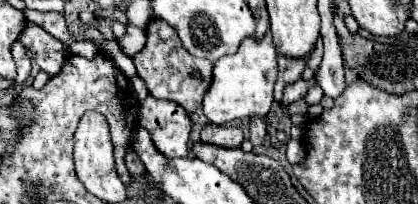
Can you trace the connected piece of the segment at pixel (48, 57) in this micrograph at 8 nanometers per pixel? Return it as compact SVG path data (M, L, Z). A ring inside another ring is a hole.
M26 24L26 30L22 32L20 36L20 42L32 50L34 54L34 60L36 64L50 76L58 74L62 64L64 64L64 58L68 54L66 46L56 40L54 36L50 36L46 30L42 30L40 26L36 24Z

